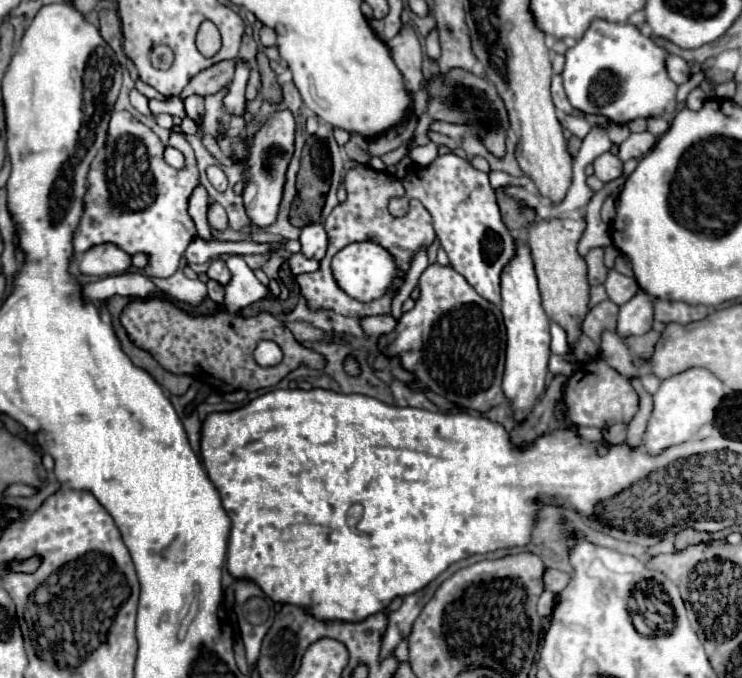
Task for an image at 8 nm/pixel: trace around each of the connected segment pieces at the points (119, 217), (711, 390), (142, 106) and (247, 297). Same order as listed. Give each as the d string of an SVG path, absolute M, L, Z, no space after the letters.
M113 111L107 131L105 147L97 153L97 157L91 163L89 175L87 175L87 193L83 197L83 215L79 221L79 227L73 237L73 257L71 265L77 263L77 259L91 247L113 243L119 249L123 249L129 255L135 253L147 253L149 263L145 267L145 275L149 277L169 277L179 269L179 261L189 245L191 239L195 239L197 231L187 215L187 201L193 191L193 187L199 183L199 169L193 155L191 145L183 139L183 153L185 153L185 169L173 169L163 161L163 143L159 137L131 117L127 111Z
M695 367L665 379L659 391L653 395L653 413L649 417L649 423L643 435L645 453L659 455L667 447L691 441L703 425L715 419L715 409L723 399L723 395L725 395L723 383L717 377L713 377L713 373L709 373L707 369Z
M131 91L131 105L139 111L139 113L143 113L143 115L151 115L151 111L149 111L149 107L147 107L147 97L143 97L139 91Z
M231 255L225 262L231 271L231 281L225 287L225 299L221 303L221 309L227 313L237 313L267 295L267 287L253 275L253 271L241 257Z

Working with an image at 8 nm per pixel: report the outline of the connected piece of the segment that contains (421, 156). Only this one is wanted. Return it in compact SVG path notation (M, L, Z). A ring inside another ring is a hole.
M429 141L427 145L417 145L409 151L409 157L413 163L417 165L429 165L429 161L433 161L437 157L437 151L439 151L439 145Z

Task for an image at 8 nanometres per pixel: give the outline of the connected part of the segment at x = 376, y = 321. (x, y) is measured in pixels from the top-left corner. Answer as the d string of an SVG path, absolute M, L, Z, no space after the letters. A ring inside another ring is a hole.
M375 315L375 317L365 317L361 321L361 327L367 335L371 337L379 337L379 335L385 335L389 331L393 331L393 327L397 325L395 317L393 315Z

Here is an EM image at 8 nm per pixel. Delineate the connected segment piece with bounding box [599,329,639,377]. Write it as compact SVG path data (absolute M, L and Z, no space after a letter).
M603 331L601 333L601 345L599 345L599 351L601 351L601 359L613 367L615 371L619 371L621 375L625 377L633 377L633 375L639 375L637 369L633 369L633 357L631 357L631 351L629 347L613 333L613 331Z

